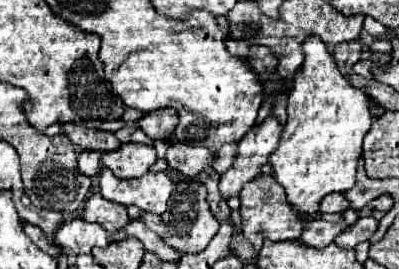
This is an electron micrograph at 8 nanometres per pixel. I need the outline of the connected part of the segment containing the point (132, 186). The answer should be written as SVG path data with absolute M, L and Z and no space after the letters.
M101 169L99 173L99 191L105 199L121 205L137 205L143 211L157 215L165 213L173 187L175 183L171 181L171 177L167 177L165 171L147 171L143 177L131 181L115 177L109 169Z

